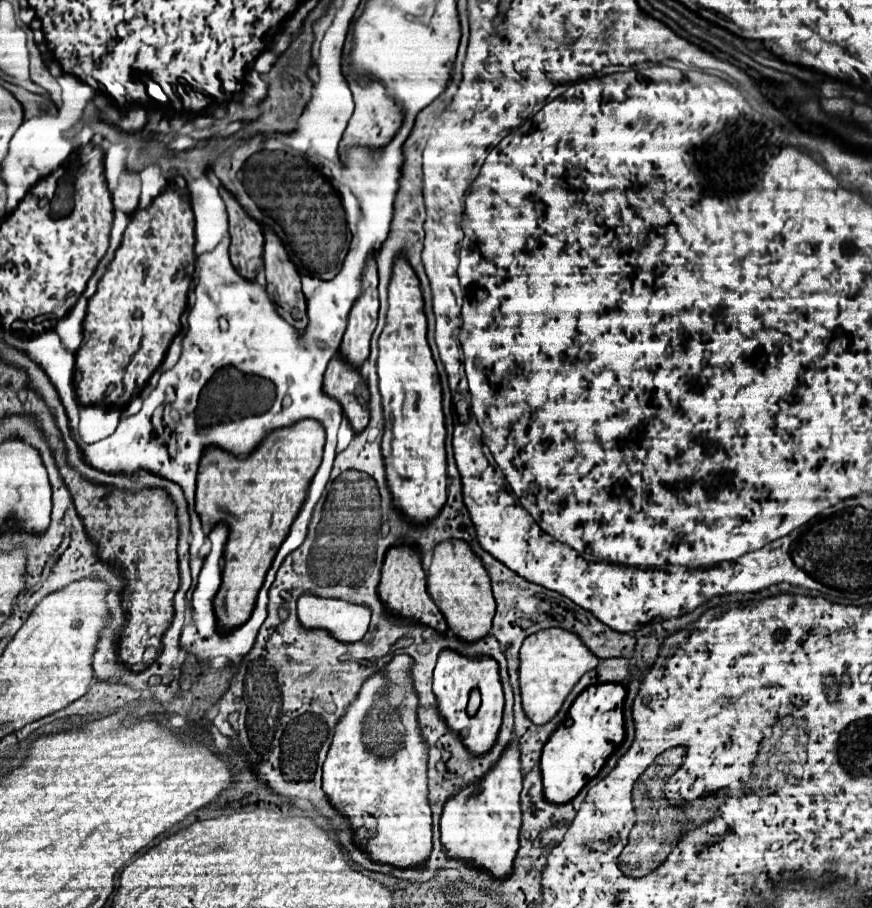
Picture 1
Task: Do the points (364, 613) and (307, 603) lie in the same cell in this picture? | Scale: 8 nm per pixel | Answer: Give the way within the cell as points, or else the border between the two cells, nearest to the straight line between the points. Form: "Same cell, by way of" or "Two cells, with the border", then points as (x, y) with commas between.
Same cell, by way of (327, 614)

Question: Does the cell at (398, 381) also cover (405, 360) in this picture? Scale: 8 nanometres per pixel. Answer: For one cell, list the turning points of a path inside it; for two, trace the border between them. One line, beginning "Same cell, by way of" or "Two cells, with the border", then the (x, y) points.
Same cell, by way of (391, 374)

